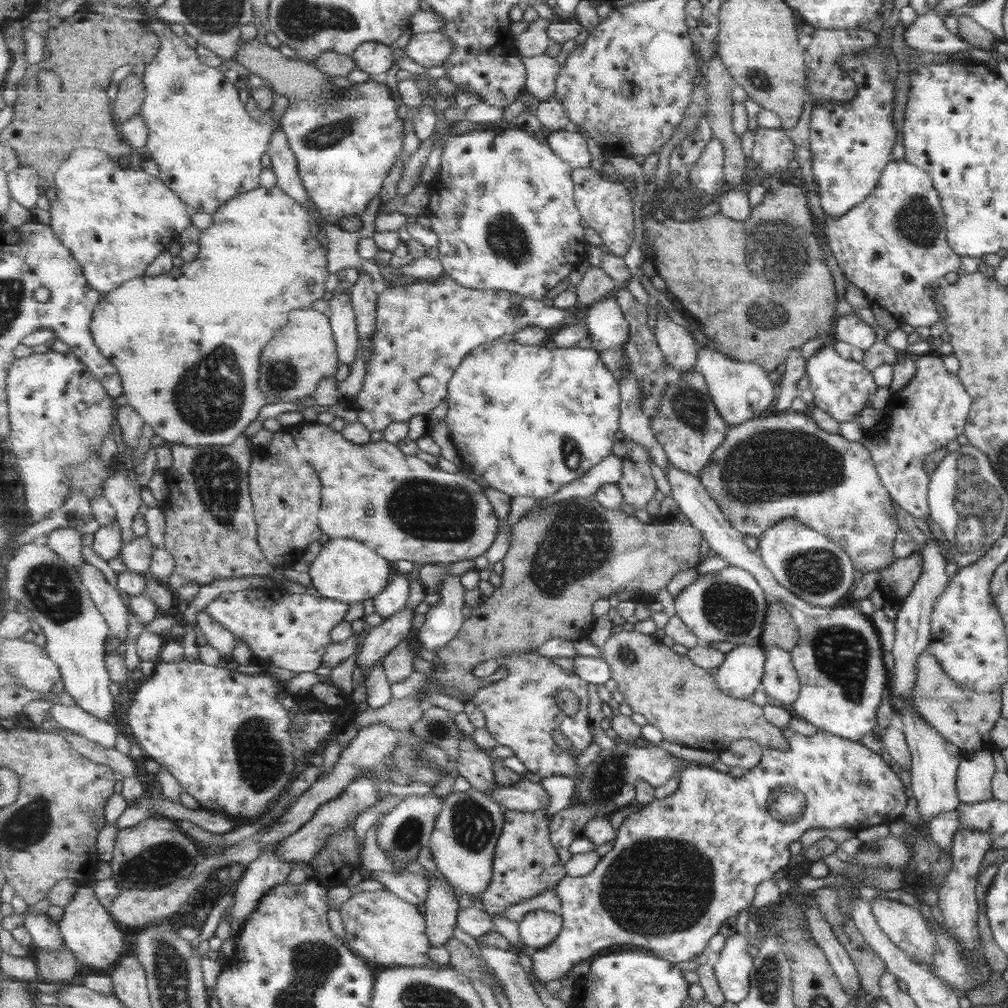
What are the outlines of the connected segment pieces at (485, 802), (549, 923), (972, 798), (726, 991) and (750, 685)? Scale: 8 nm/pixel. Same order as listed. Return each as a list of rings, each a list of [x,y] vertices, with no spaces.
[[[471,787],[464,792],[453,790],[447,795],[445,808],[437,817],[435,831],[433,831],[428,845],[432,850],[438,869],[457,890],[464,891],[470,895],[479,895],[483,894],[487,888],[489,888],[494,875],[496,848],[499,838],[501,838],[501,834],[503,834],[504,825],[504,807],[497,804],[489,795],[485,794],[485,792],[478,791]]]
[[[536,910],[519,922],[524,944],[530,951],[545,949],[558,938],[564,925],[561,914],[548,910]]]
[[[975,750],[960,756],[955,777],[956,797],[961,803],[973,804],[992,798],[990,780],[995,771],[989,750]]]
[[[735,933],[724,938],[723,948],[712,970],[725,1001],[737,1004],[747,996],[751,961],[743,935]]]
[[[759,644],[736,645],[724,654],[714,679],[719,692],[731,698],[747,700],[760,689],[765,649]]]

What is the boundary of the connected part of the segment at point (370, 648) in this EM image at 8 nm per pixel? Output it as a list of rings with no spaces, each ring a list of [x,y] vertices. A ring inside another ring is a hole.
[[[415,572],[405,573],[403,576],[409,579],[411,594],[407,604],[393,616],[385,619],[384,623],[370,628],[370,631],[362,646],[357,652],[357,663],[364,670],[373,671],[382,658],[385,658],[396,646],[416,633],[413,628],[413,612],[415,606],[423,605],[425,600],[425,585]]]

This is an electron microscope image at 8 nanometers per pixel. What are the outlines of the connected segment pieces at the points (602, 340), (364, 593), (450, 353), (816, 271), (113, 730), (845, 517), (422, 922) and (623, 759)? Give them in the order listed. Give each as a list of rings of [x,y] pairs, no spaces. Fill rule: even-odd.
[[[615,293],[606,296],[597,302],[589,305],[587,313],[582,315],[583,321],[587,323],[592,343],[592,349],[599,352],[607,350],[625,350],[627,342],[630,340],[630,324],[625,318],[625,313],[618,303]]]
[[[349,537],[328,538],[322,541],[322,548],[310,565],[308,574],[320,596],[355,604],[373,599],[383,592],[391,578],[391,563],[363,541]]]
[[[445,273],[439,282],[397,283],[380,286],[378,293],[377,326],[373,334],[371,360],[366,363],[362,389],[350,401],[349,407],[358,410],[358,421],[369,429],[383,431],[392,422],[409,422],[415,415],[431,413],[441,400],[448,396],[448,388],[457,367],[472,351],[486,343],[501,339],[505,334],[515,334],[525,326],[551,328],[565,320],[565,310],[547,306],[521,294],[494,289],[476,290],[455,282]]]
[[[785,180],[779,190],[766,190],[761,202],[749,210],[747,221],[733,221],[720,213],[697,220],[684,218],[680,222],[676,222],[669,216],[664,221],[659,222],[659,220],[655,220],[654,216],[647,215],[644,216],[643,226],[645,228],[646,243],[652,246],[651,257],[656,264],[655,268],[657,268],[658,276],[666,282],[670,295],[679,300],[687,312],[692,314],[695,320],[694,323],[702,327],[702,331],[698,333],[698,336],[703,344],[707,348],[714,350],[714,352],[730,359],[758,364],[766,373],[769,373],[775,370],[775,367],[779,366],[779,364],[784,364],[789,350],[800,348],[809,340],[819,341],[823,339],[829,332],[829,326],[833,326],[831,324],[833,320],[830,318],[833,318],[836,314],[835,301],[838,298],[835,296],[834,280],[830,276],[828,267],[825,265],[824,253],[816,237],[817,229],[813,226],[812,219],[812,214],[807,208],[804,192],[802,192],[801,188],[791,185]]]
[[[55,704],[49,712],[52,718],[62,727],[73,730],[79,736],[101,745],[101,748],[113,750],[117,744],[117,736],[121,733],[115,724],[103,722],[79,706]]]
[[[788,409],[774,414],[772,411],[768,411],[762,416],[755,416],[741,424],[731,424],[726,431],[726,436],[722,444],[712,452],[711,459],[708,460],[704,470],[698,474],[697,478],[701,486],[703,486],[703,489],[707,492],[707,495],[715,501],[715,504],[727,519],[727,522],[742,535],[757,538],[766,528],[777,523],[777,520],[790,518],[799,520],[803,526],[811,528],[811,530],[827,537],[833,544],[840,546],[846,552],[852,566],[857,572],[865,574],[867,572],[873,572],[874,570],[880,571],[893,562],[894,557],[893,553],[891,553],[891,547],[893,538],[895,538],[898,529],[895,512],[896,506],[887,495],[887,491],[885,491],[883,485],[881,485],[880,478],[874,469],[869,451],[860,441],[847,441],[838,433],[831,434],[825,432],[822,428],[819,428],[818,424],[815,424],[815,421],[805,412],[798,413]]]
[[[384,888],[356,892],[339,911],[346,928],[347,946],[365,960],[383,966],[444,968],[428,955],[433,946],[426,935],[426,915],[422,906],[410,904]]]
[[[620,740],[616,741],[613,748],[601,750],[599,756],[581,770],[579,780],[577,780],[574,803],[567,810],[561,812],[561,822],[551,822],[551,842],[558,850],[558,855],[562,863],[566,865],[572,859],[574,854],[570,851],[570,846],[584,837],[587,824],[591,820],[595,820],[597,817],[609,818],[613,812],[635,804],[636,782],[639,782],[639,780],[647,781],[655,788],[665,786],[665,782],[669,782],[675,776],[675,773],[677,773],[677,760],[673,754],[669,754],[667,750],[663,750],[663,748],[659,748],[657,745],[649,746],[648,748],[639,748],[639,746],[633,746],[629,742]]]

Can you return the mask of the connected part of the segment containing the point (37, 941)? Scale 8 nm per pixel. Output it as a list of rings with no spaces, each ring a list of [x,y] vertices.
[[[25,911],[24,922],[27,930],[32,934],[35,948],[61,948],[66,944],[59,923],[50,916],[33,915]]]

